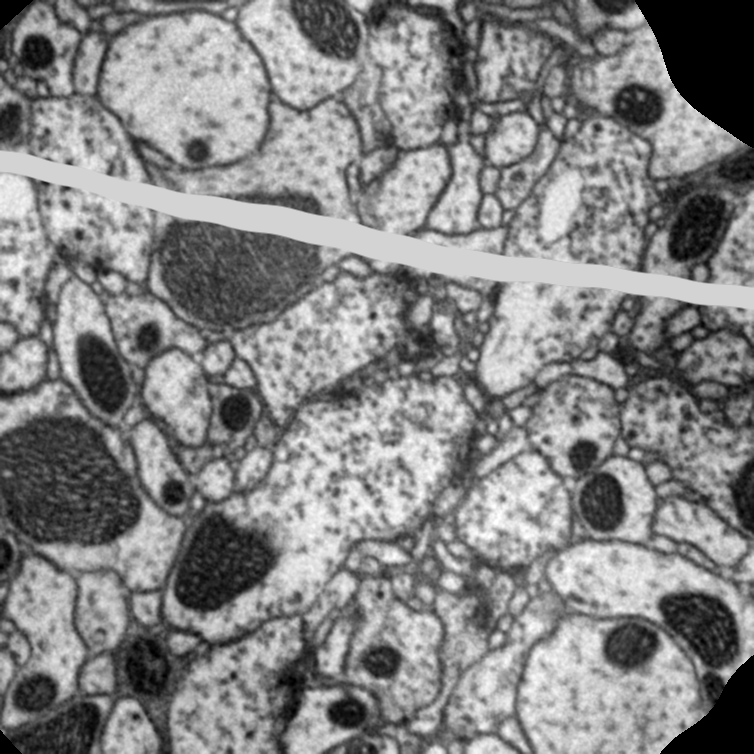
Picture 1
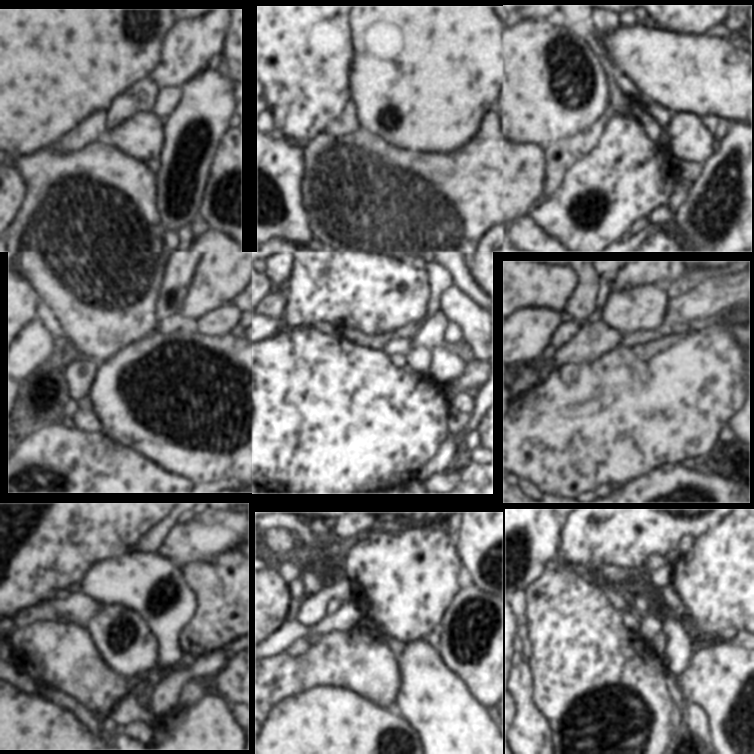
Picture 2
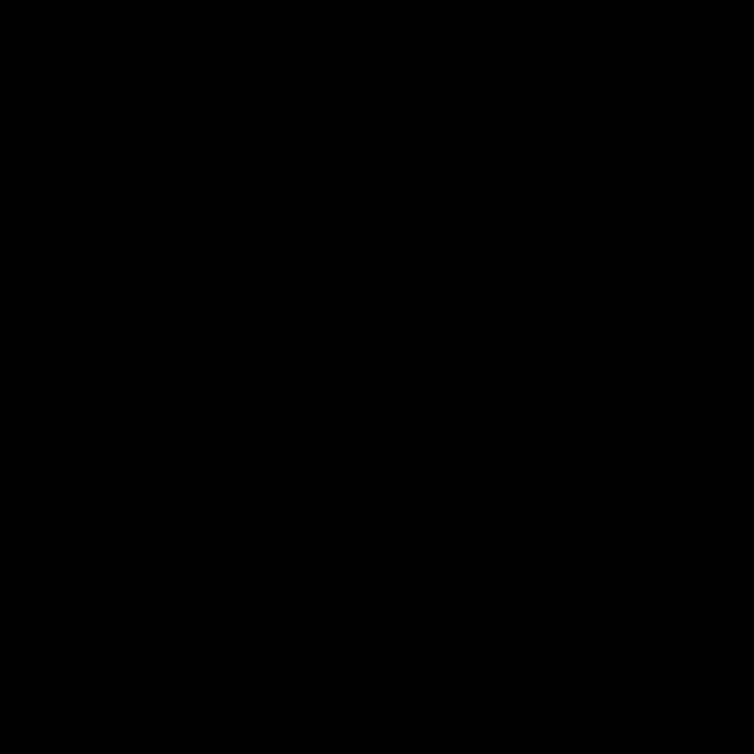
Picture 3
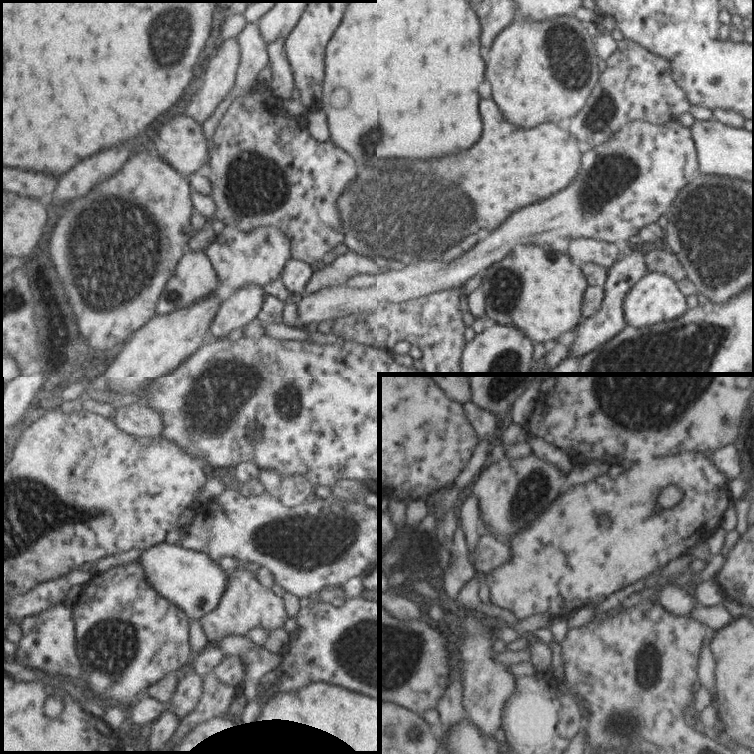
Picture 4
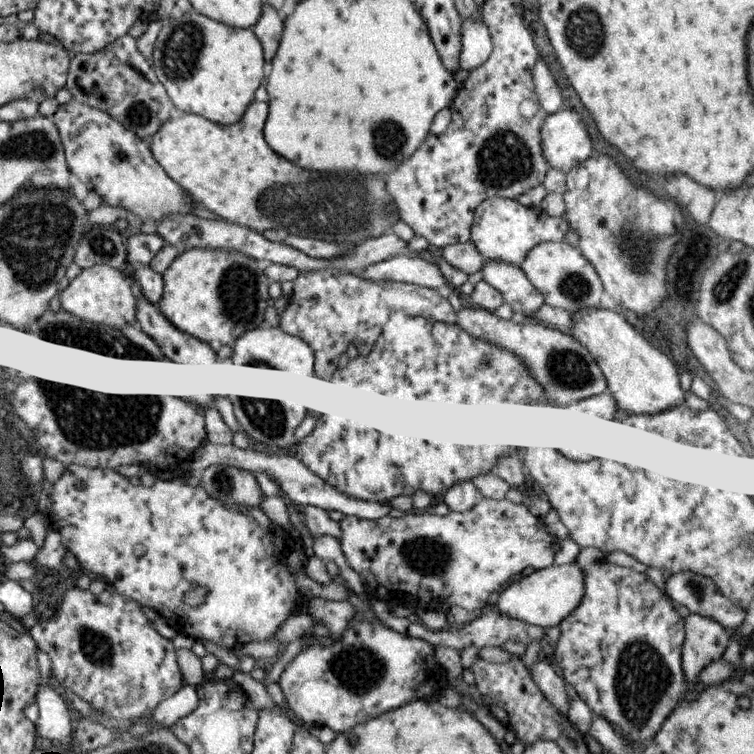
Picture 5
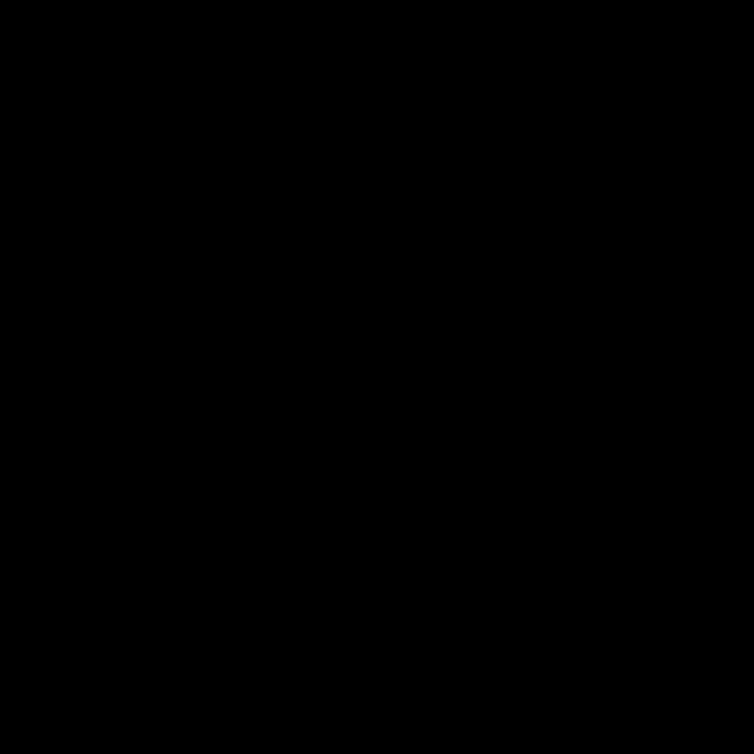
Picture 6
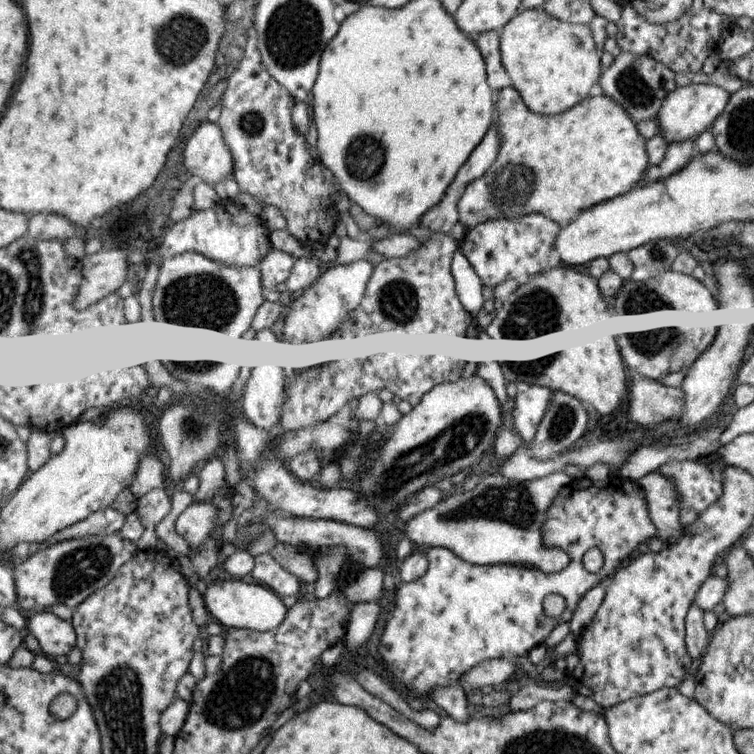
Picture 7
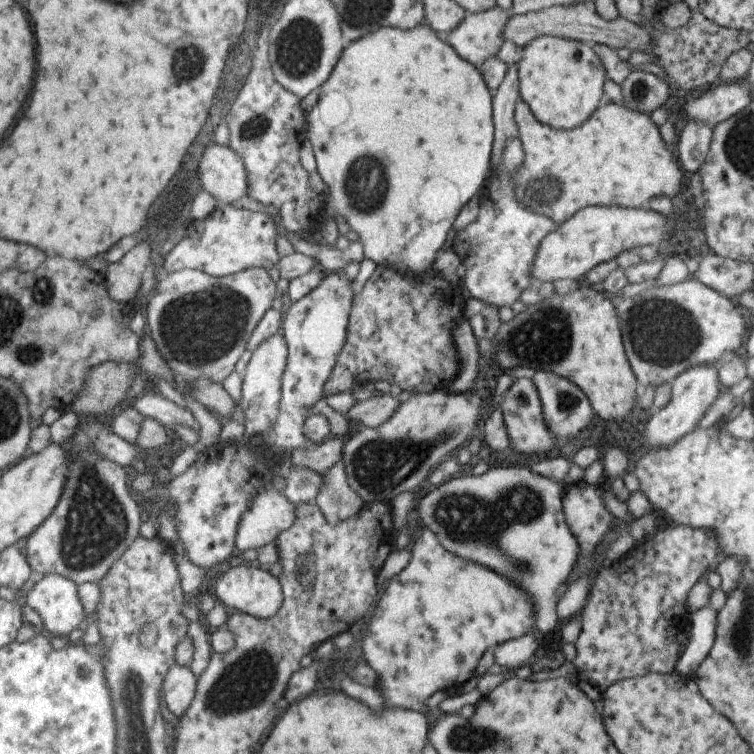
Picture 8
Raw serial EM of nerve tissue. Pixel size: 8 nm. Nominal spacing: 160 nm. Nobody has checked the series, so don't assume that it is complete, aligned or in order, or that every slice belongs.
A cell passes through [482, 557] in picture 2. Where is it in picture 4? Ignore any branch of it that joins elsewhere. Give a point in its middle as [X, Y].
[510, 494]

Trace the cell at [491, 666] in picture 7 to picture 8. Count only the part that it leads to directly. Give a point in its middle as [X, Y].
[515, 653]

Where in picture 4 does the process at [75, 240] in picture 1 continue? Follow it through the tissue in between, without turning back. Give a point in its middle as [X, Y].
[305, 46]

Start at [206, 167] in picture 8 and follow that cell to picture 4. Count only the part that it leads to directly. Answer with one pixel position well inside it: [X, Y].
[180, 141]

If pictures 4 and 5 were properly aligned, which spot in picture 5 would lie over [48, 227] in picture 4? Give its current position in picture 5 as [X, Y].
[710, 215]

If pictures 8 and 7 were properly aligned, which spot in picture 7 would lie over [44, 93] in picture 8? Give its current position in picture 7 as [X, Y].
[43, 76]

